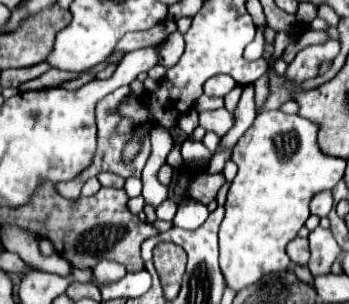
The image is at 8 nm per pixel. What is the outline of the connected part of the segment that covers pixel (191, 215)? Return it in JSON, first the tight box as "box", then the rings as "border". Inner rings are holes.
{"box":[173,203,209,231],"border":[[[181,203],[177,209],[177,215],[173,217],[173,225],[193,231],[205,223],[207,215],[209,211],[201,203]]]}

